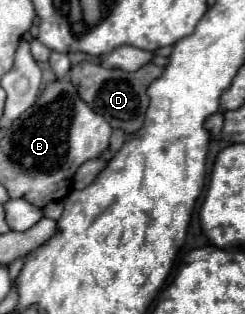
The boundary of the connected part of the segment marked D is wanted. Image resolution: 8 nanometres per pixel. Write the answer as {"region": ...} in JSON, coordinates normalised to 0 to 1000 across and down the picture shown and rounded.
{"region":[[[331,194],[290,213],[290,264],[314,271],[322,309],[396,360],[420,366],[461,411],[502,411],[510,430],[551,430],[592,385],[592,360],[608,341],[600,277],[665,239],[665,213],[624,201],[576,213],[567,226],[510,232],[494,220],[429,220],[420,207],[388,207],[371,194]]]}

